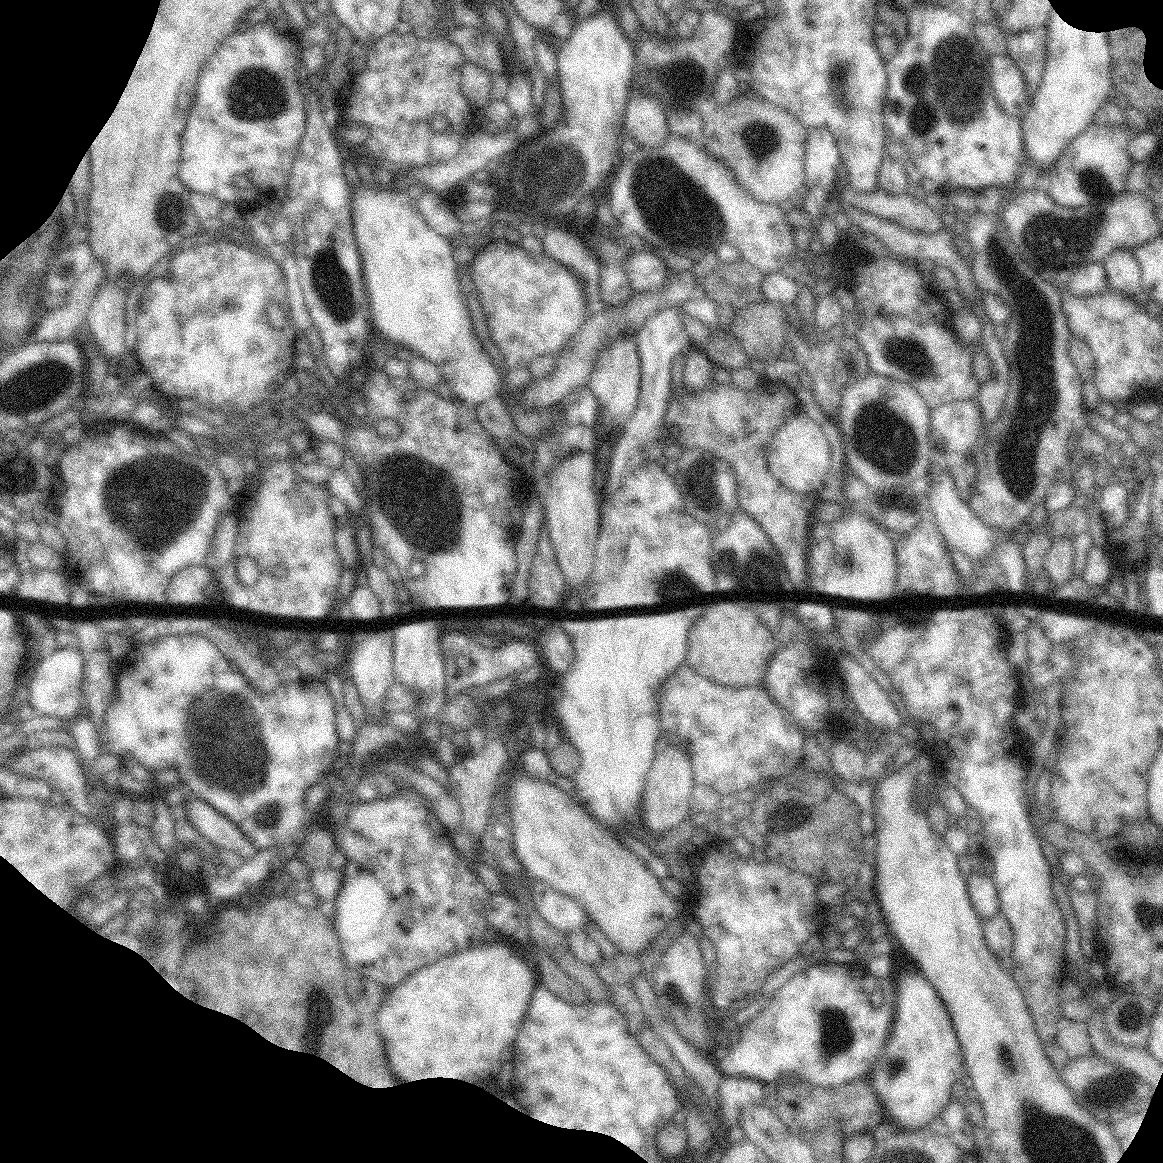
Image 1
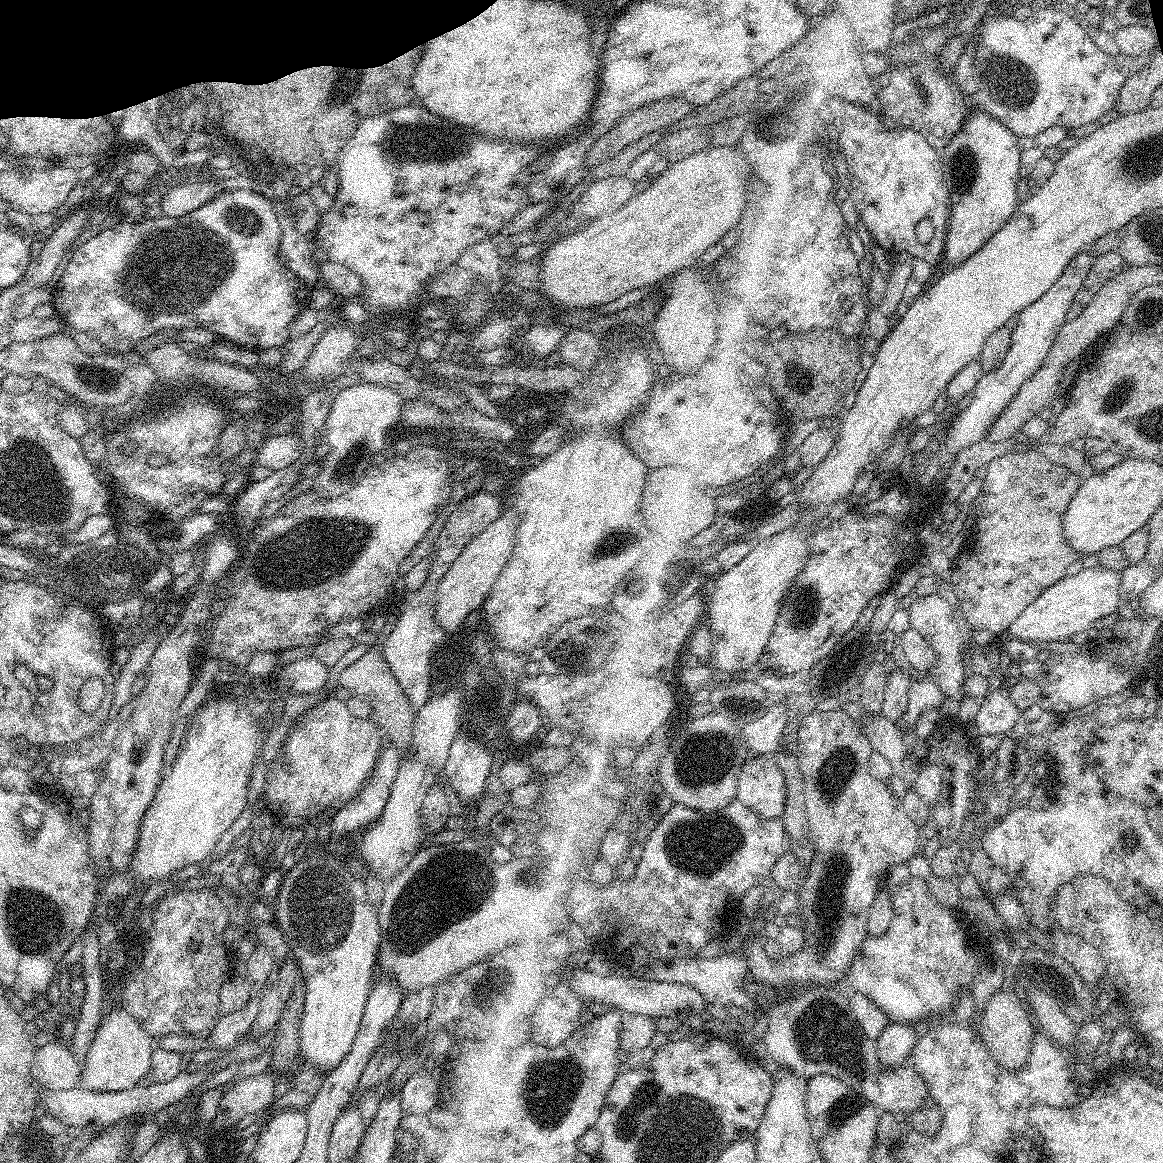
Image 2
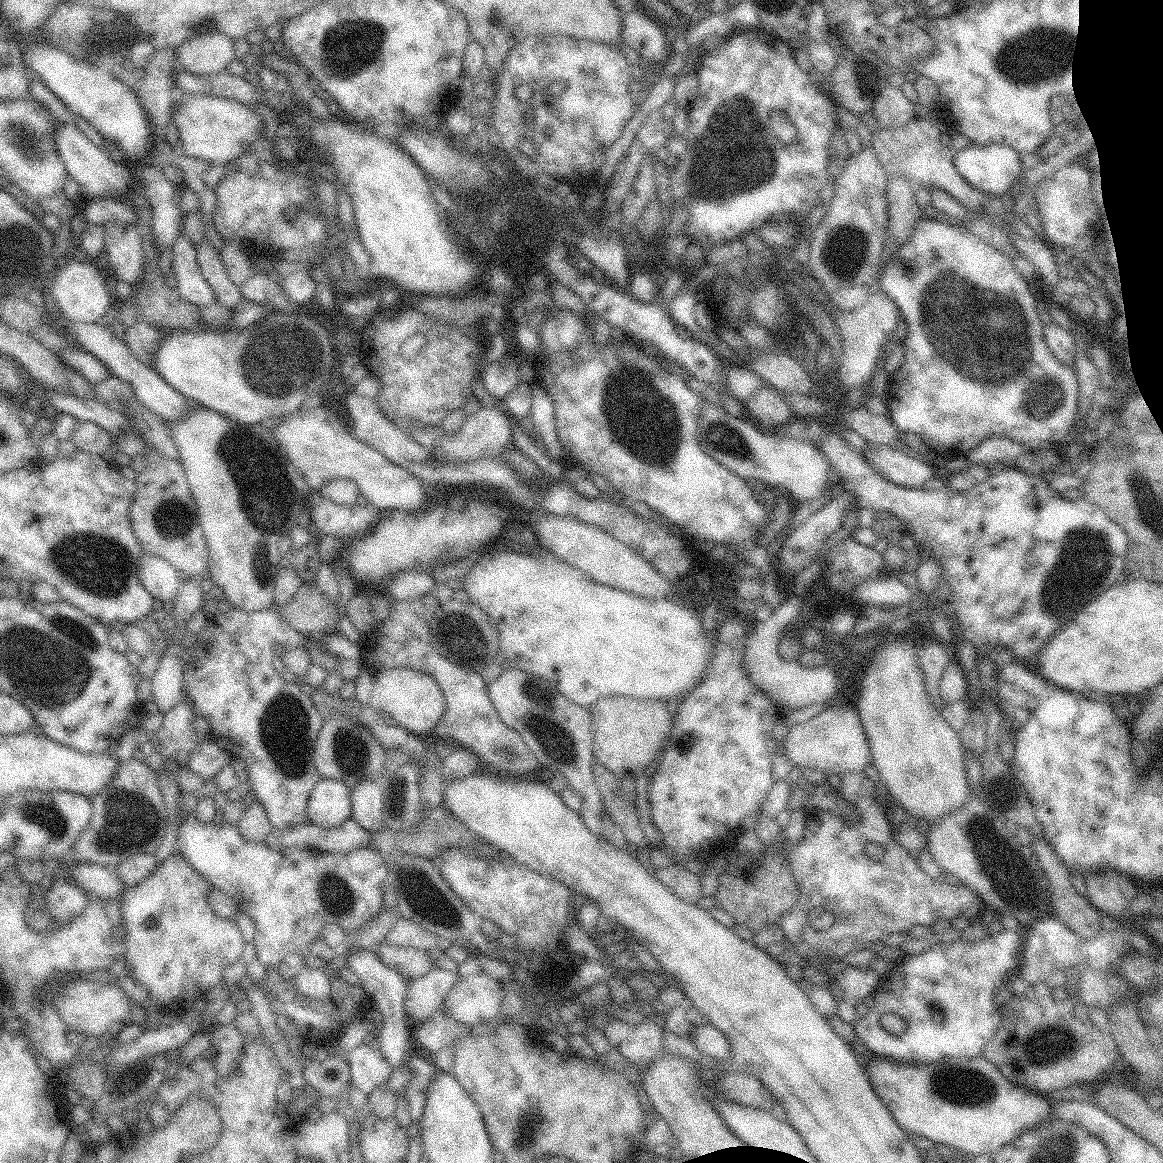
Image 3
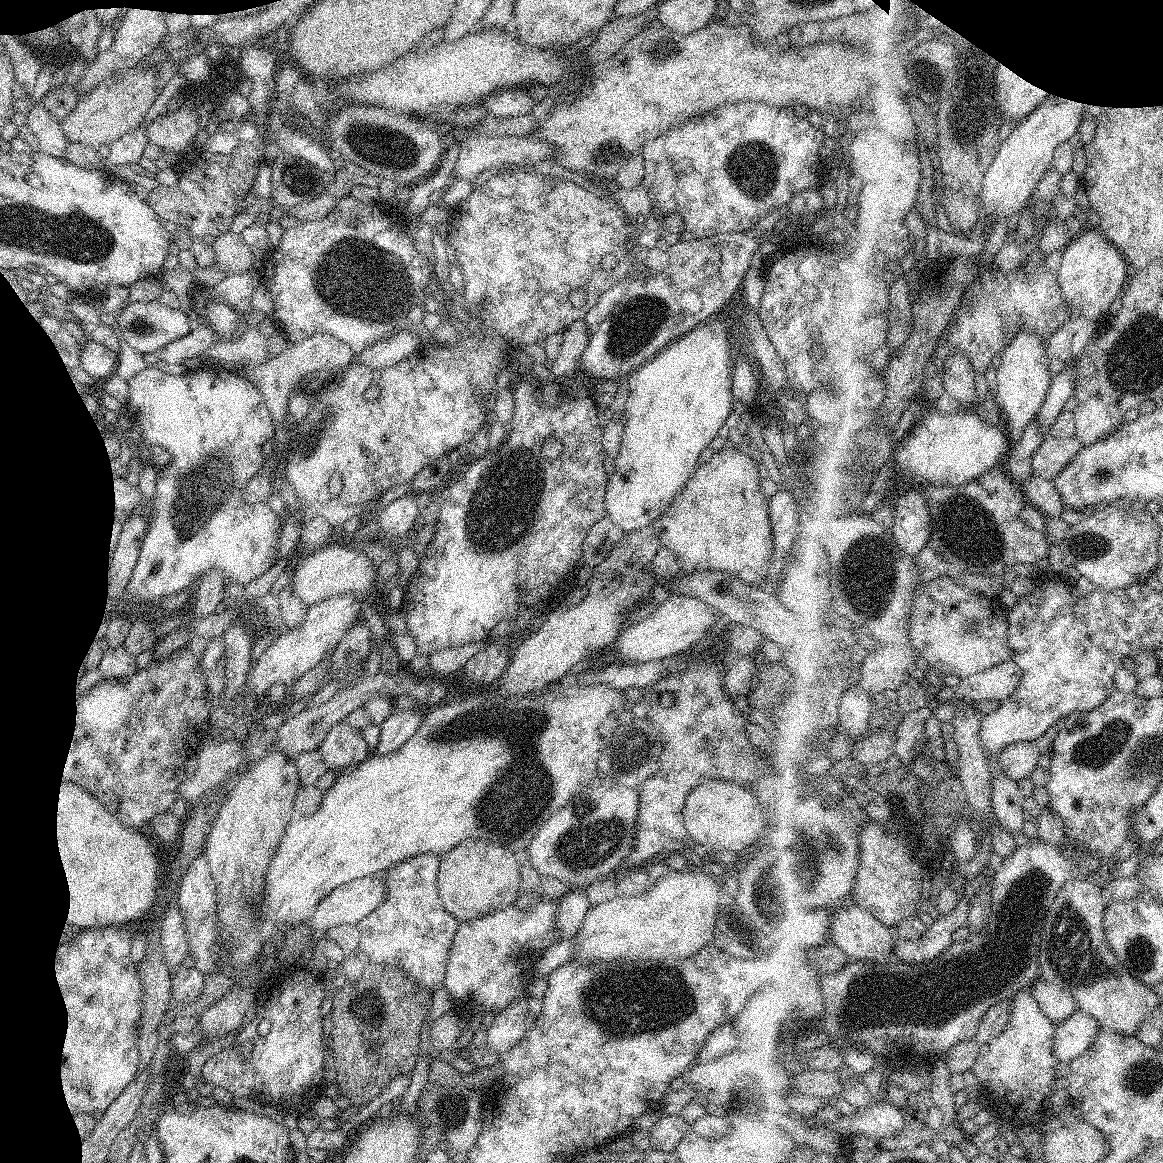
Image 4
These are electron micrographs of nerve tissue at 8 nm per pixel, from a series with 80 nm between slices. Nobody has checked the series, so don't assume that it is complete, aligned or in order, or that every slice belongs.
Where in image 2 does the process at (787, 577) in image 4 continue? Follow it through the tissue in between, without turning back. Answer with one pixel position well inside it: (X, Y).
(434, 811)

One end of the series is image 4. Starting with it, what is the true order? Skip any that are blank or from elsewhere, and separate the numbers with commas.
4, 1, 2, 3

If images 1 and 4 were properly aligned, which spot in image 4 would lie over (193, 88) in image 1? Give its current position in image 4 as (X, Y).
(725, 111)

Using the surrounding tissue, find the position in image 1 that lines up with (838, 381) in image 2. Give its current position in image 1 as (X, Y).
(840, 827)

